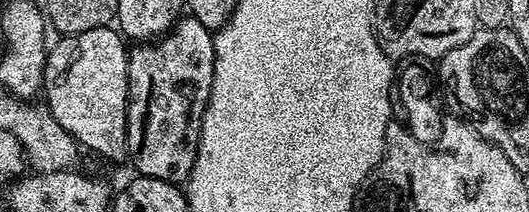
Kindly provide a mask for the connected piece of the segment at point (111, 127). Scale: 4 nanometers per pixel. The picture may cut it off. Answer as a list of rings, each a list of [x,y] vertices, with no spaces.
[[[115,27],[85,30],[73,36],[61,35],[56,45],[51,45],[44,62],[42,100],[54,114],[54,122],[75,138],[77,145],[97,152],[104,160],[124,160],[128,155],[128,53],[126,40]]]

